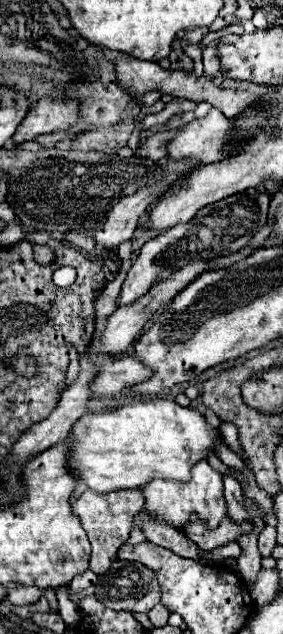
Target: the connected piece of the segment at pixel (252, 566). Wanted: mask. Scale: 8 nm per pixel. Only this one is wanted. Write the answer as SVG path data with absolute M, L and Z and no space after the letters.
M256 515L252 519L254 527L248 535L242 535L238 539L238 545L242 547L242 553L238 557L238 571L240 571L240 577L252 587L256 577L258 577L258 571L260 571L260 561L262 561L262 555L258 551L258 535L260 531L266 527L264 523L264 517L262 515Z

